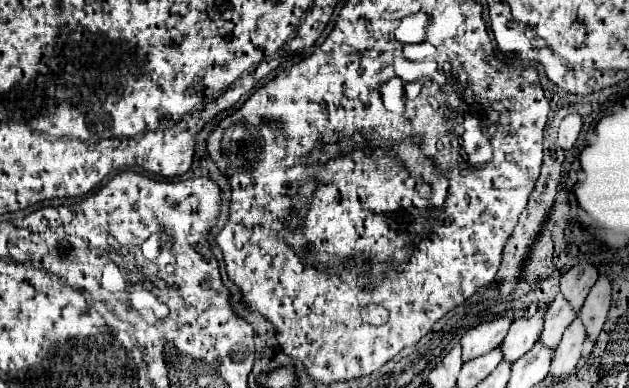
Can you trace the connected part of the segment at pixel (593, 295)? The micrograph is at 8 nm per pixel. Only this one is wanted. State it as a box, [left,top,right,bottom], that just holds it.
[580,276,612,340]

